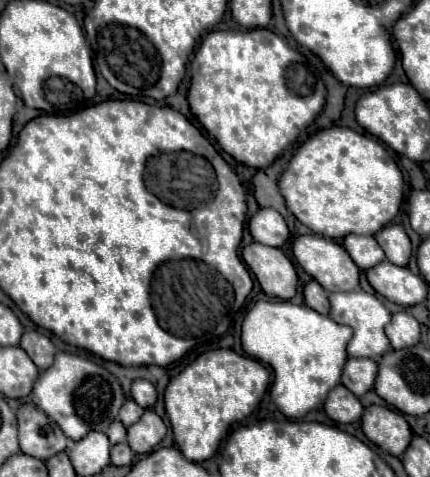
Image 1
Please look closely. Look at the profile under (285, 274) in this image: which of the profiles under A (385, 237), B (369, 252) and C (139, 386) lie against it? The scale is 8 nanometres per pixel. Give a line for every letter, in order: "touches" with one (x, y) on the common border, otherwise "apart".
A: apart
B: apart
C: apart

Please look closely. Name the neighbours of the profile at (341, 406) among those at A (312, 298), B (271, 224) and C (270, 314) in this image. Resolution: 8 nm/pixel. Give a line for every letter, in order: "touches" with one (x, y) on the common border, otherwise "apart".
A: apart
B: apart
C: touches (329, 393)

